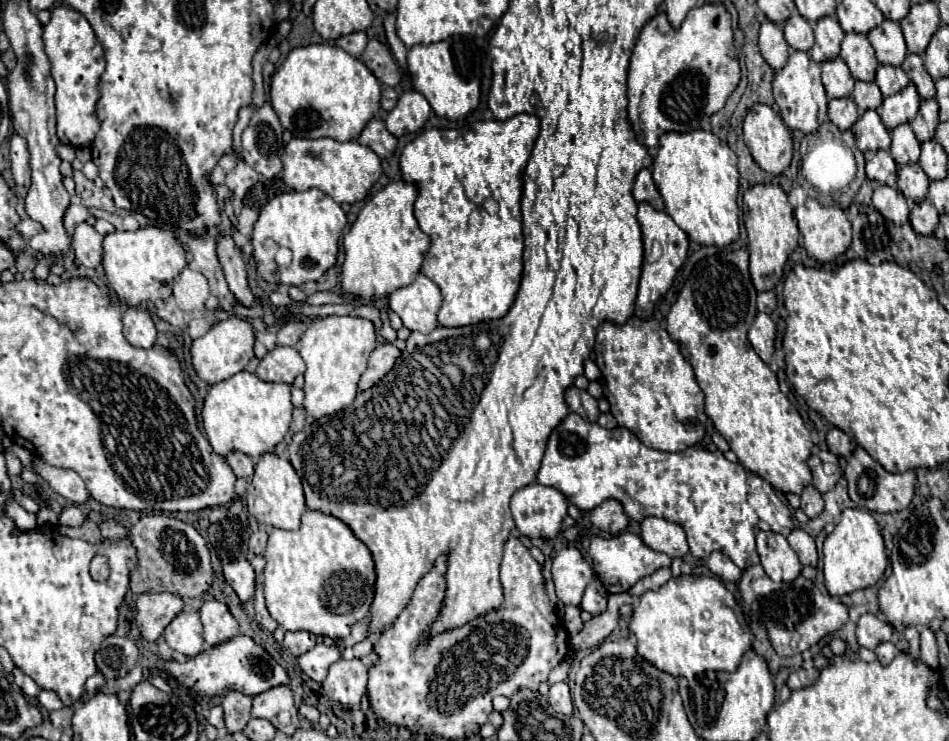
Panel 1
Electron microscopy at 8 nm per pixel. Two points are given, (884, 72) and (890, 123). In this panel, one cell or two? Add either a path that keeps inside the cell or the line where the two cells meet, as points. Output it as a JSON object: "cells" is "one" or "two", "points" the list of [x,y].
{"cells":"two","points":[[884,98],[890,97],[895,93],[899,93],[901,89],[905,89],[907,85],[910,85],[910,83]]}

